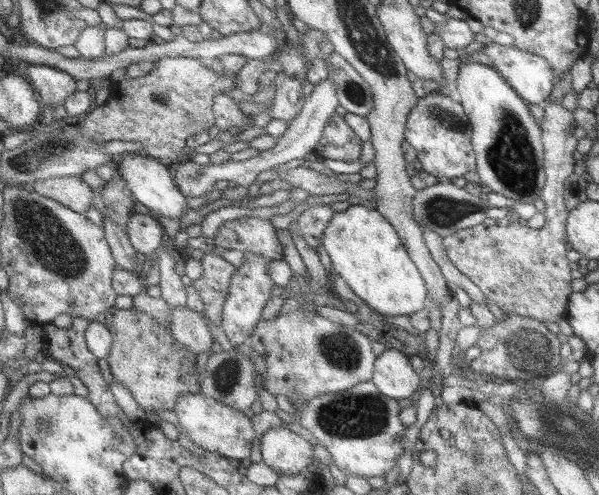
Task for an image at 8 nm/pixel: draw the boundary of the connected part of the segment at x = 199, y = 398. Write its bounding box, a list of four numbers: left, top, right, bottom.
[175,392,258,461]

